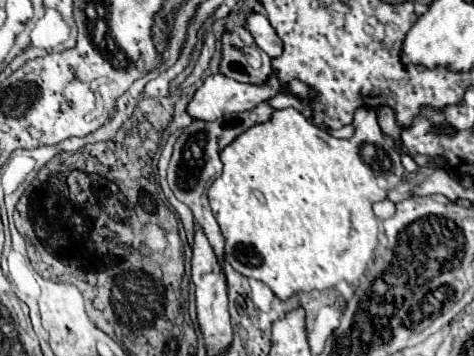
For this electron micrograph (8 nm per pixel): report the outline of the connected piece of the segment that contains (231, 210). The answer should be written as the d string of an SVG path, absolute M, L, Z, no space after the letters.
M275 109L269 121L249 127L221 151L223 171L207 195L225 237L225 259L241 275L267 283L279 299L311 289L331 289L343 279L359 279L379 245L379 225L371 205L383 201L387 191L403 181L403 165L393 143L385 139L375 109L357 109L353 125L353 137L335 139L313 127L297 109Z

